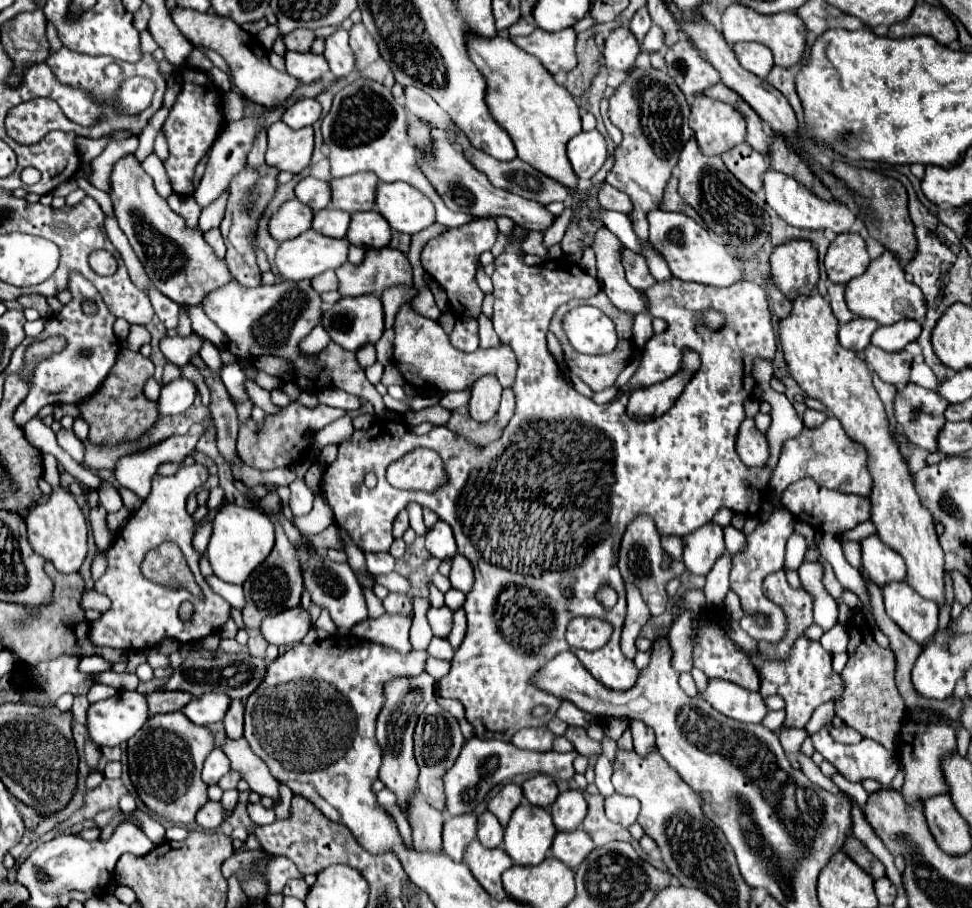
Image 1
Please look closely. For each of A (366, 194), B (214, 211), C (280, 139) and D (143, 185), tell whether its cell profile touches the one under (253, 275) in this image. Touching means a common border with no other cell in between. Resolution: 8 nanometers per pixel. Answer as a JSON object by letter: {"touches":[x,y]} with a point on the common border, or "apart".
{"A":"apart","B":{"touches":[224,209]},"C":{"touches":[273,167]},"D":{"touches":[229,268]}}

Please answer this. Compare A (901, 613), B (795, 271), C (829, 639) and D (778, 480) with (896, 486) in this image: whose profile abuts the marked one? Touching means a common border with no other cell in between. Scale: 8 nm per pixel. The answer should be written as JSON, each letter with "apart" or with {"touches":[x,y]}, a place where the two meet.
{"A":{"touches":[920,594]},"B":{"touches":[804,295]},"C":"apart","D":{"touches":[860,444]}}

